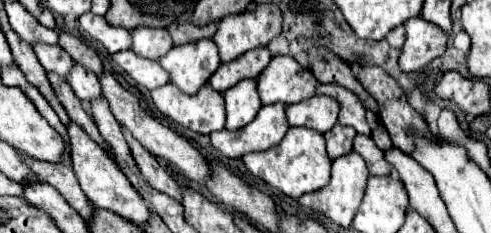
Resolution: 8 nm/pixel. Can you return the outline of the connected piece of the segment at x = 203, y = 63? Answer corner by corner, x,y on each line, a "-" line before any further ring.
199,40
193,44
173,46
159,64
169,72
171,82
185,94
195,94
209,76
219,68
221,60
217,56
217,46
211,40

